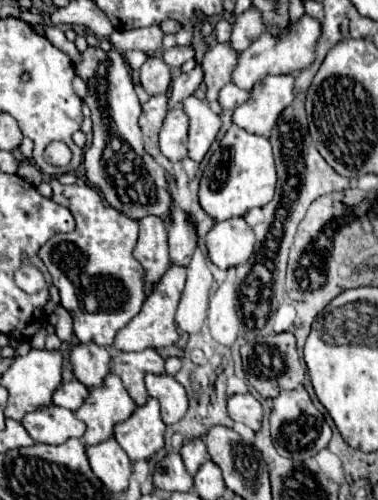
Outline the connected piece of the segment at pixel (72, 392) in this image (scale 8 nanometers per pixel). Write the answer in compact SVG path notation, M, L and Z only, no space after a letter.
M79 380L63 382L63 386L53 394L53 404L75 412L77 408L81 408L81 404L85 402L87 394L89 394L89 390Z

